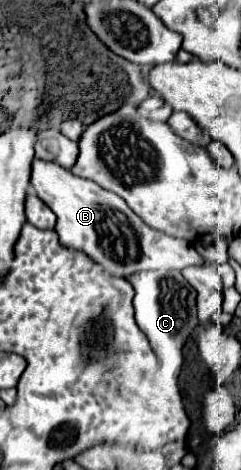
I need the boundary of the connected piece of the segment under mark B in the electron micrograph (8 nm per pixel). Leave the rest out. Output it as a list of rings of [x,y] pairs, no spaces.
[[[34,158],[30,180],[34,194],[58,216],[56,232],[60,242],[88,254],[110,276],[128,278],[140,270],[182,270],[186,266],[206,264],[206,260],[196,252],[192,244],[146,226],[120,196],[100,188],[96,182],[74,176],[70,170],[58,166],[56,162]]]

